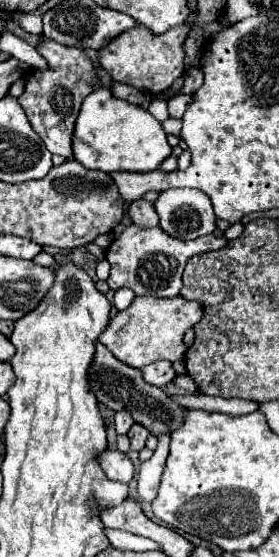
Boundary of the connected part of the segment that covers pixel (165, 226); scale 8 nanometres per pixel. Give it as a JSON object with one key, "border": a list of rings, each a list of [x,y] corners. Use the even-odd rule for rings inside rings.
{"border":[[[167,189],[155,201],[159,227],[173,239],[199,239],[215,231],[213,205],[205,193],[193,189]]]}

